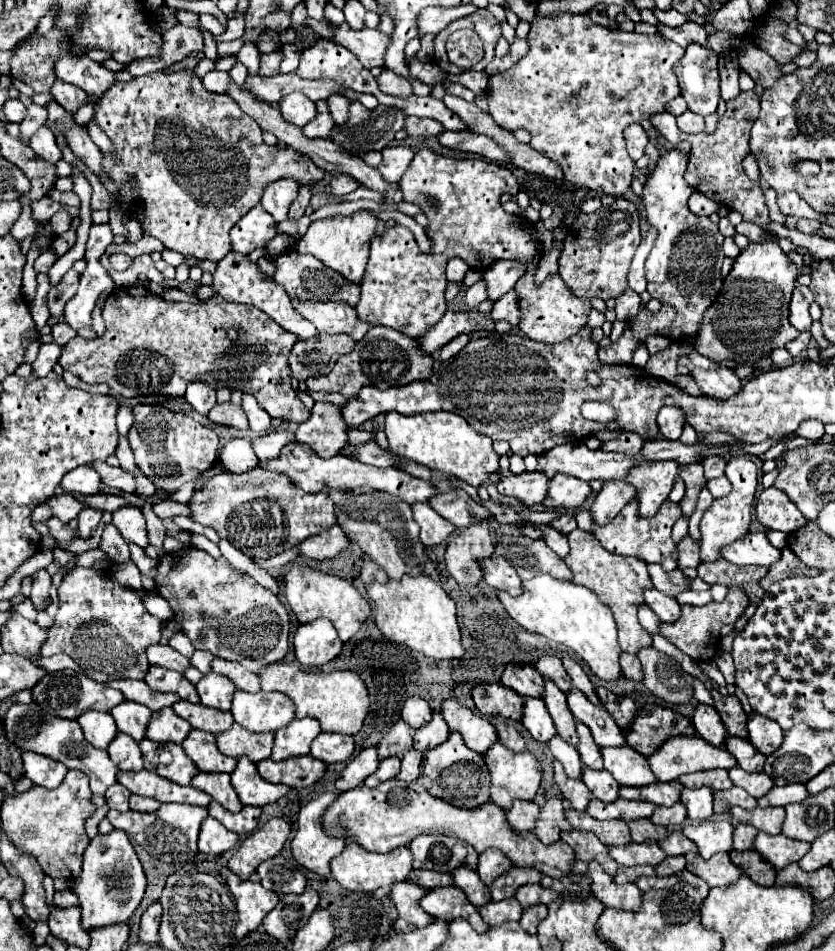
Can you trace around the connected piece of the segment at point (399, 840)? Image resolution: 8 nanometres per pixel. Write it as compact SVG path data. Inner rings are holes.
M376 747L362 749L354 759L348 761L346 769L336 781L336 789L340 793L342 791L346 793L342 793L326 809L322 817L324 829L344 827L348 843L356 843L362 849L374 853L388 853L400 845L408 845L418 835L450 835L466 841L478 853L494 847L502 851L516 867L534 867L540 873L554 879L570 875L574 865L574 849L570 849L564 841L554 845L544 845L530 831L514 831L508 825L504 809L500 809L490 801L478 809L458 809L442 799L434 799L422 785L418 791L418 785L402 783L400 779L384 781L374 789L362 785L364 779L376 771L376 767L378 767Z

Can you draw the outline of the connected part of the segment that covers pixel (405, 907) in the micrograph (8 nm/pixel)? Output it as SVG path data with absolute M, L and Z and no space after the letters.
M408 881L392 885L390 897L398 909L398 921L394 923L396 933L408 933L408 931L414 931L418 927L426 927L432 921L436 921L430 915L426 915L426 911L422 911L422 907L420 907L420 899L424 895L426 895L424 887L418 887Z

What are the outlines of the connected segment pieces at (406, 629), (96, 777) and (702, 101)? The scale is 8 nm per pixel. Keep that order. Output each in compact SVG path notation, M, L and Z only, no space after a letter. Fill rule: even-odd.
M404 575L400 581L390 579L386 585L374 581L368 585L368 595L376 609L374 621L390 641L402 643L434 659L458 659L464 655L464 647L460 643L460 627L456 623L456 605L428 575Z
M16 703L8 709L8 713L4 717L4 731L6 731L6 737L18 749L34 751L34 753L52 757L54 761L62 761L68 769L84 771L90 777L90 789L94 793L106 793L106 789L116 783L118 767L112 763L112 759L106 751L94 749L94 747L90 747L90 743L86 743L78 721L52 717L52 715L44 713L40 709L40 705L36 705L36 703L30 703L30 705Z
M688 45L684 57L674 65L674 73L692 113L702 117L716 113L720 101L718 55L702 45Z

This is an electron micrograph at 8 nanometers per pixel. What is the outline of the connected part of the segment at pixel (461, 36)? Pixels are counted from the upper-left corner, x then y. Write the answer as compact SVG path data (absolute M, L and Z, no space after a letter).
M469 29L454 31L446 41L446 51L450 63L460 69L472 69L484 57L482 41L478 39L476 31Z

